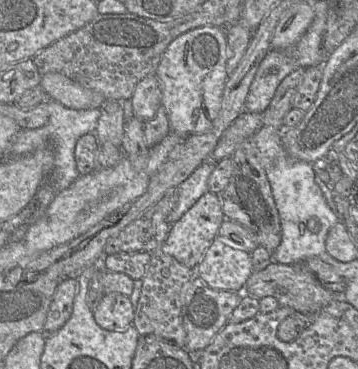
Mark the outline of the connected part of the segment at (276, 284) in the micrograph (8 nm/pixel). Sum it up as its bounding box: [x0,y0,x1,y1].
[244,261,341,314]

